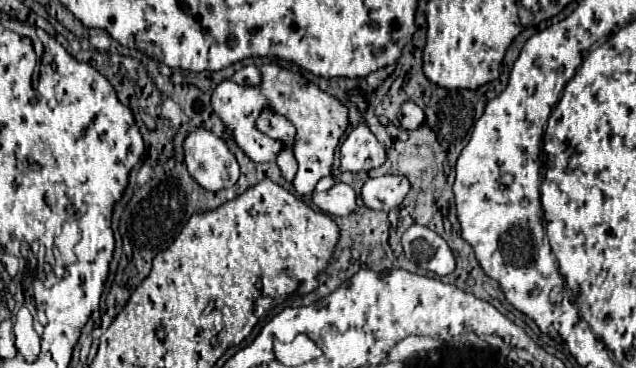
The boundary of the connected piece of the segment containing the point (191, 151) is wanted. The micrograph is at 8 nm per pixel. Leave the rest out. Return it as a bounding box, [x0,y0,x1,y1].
[183,127,239,191]

